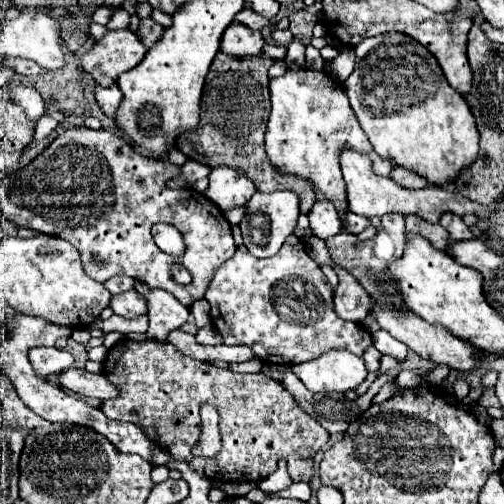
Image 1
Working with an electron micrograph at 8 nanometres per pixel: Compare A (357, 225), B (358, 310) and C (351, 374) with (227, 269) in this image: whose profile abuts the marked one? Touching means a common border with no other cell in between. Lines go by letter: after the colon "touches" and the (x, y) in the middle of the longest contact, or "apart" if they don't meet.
A: apart
B: touches (338, 314)
C: touches (324, 352)

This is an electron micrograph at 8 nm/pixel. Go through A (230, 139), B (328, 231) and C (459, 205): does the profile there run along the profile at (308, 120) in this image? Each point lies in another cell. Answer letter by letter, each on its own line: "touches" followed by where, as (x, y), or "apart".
A: touches (266, 153)
B: touches (332, 204)
C: touches (343, 176)

